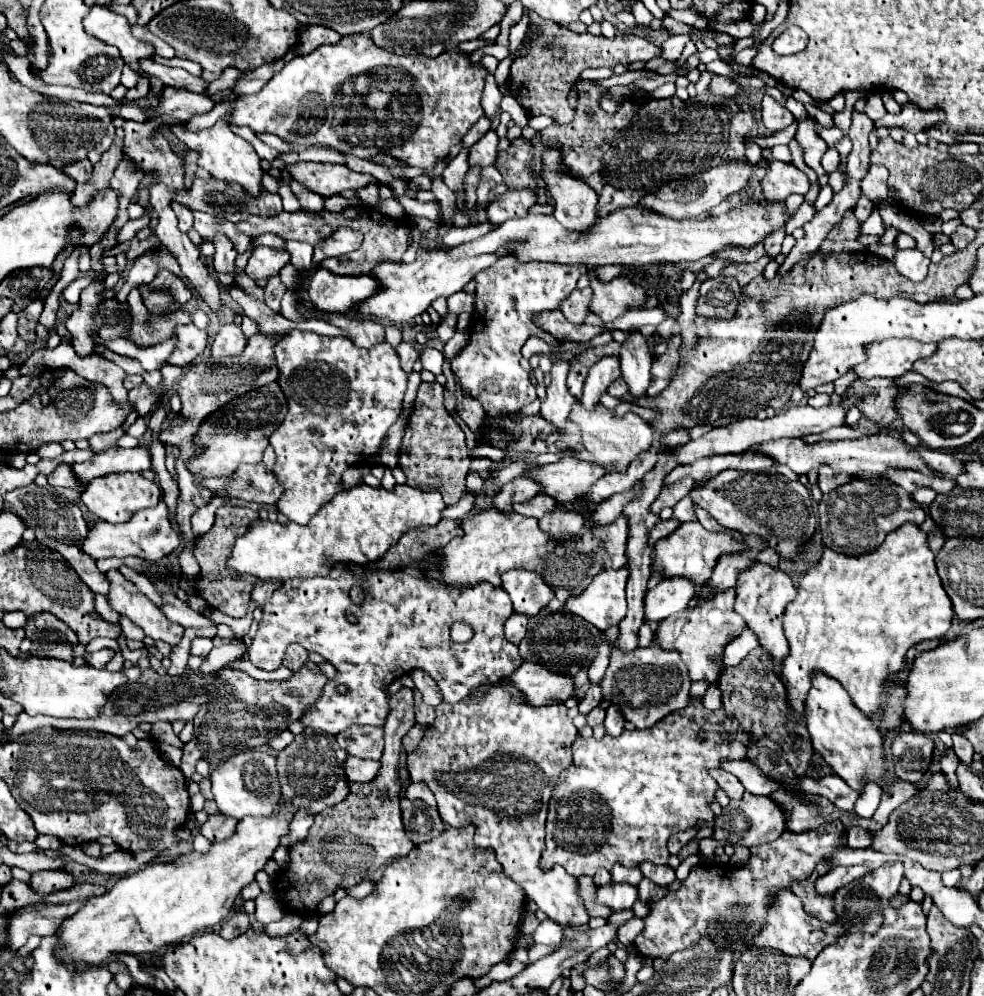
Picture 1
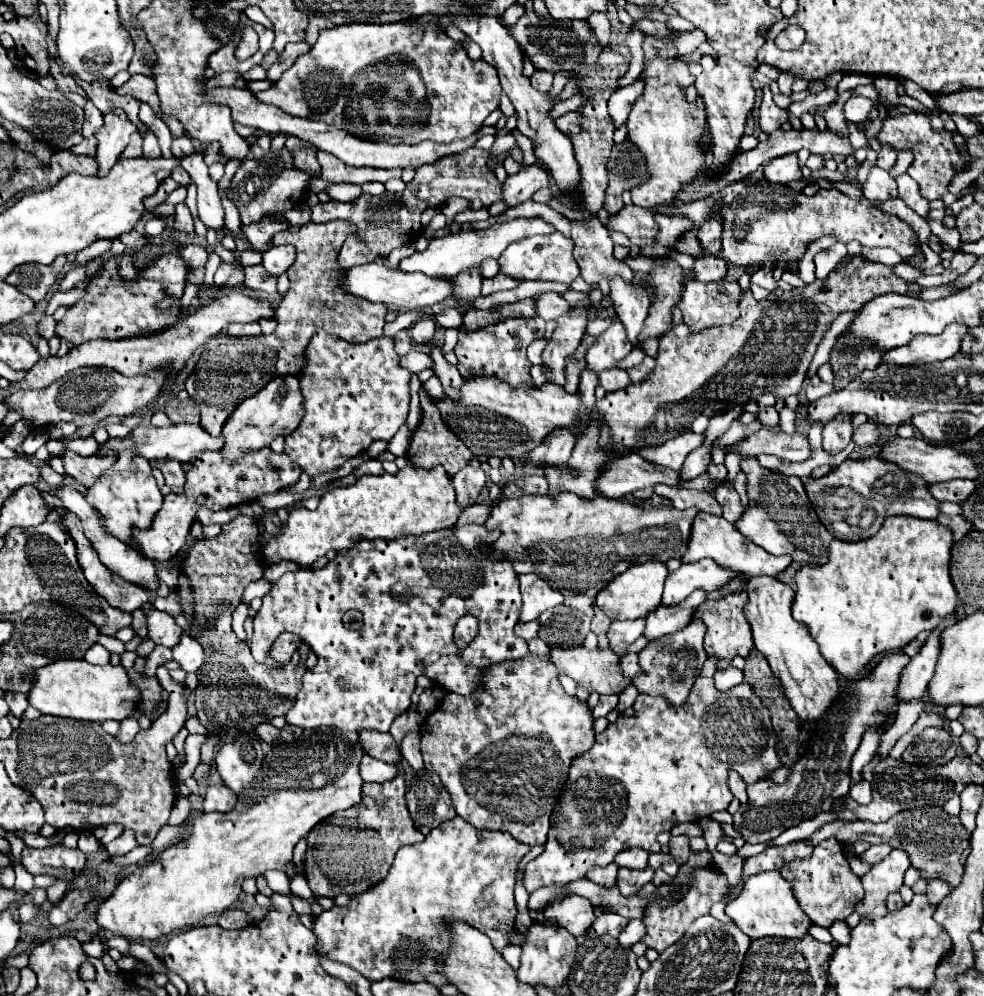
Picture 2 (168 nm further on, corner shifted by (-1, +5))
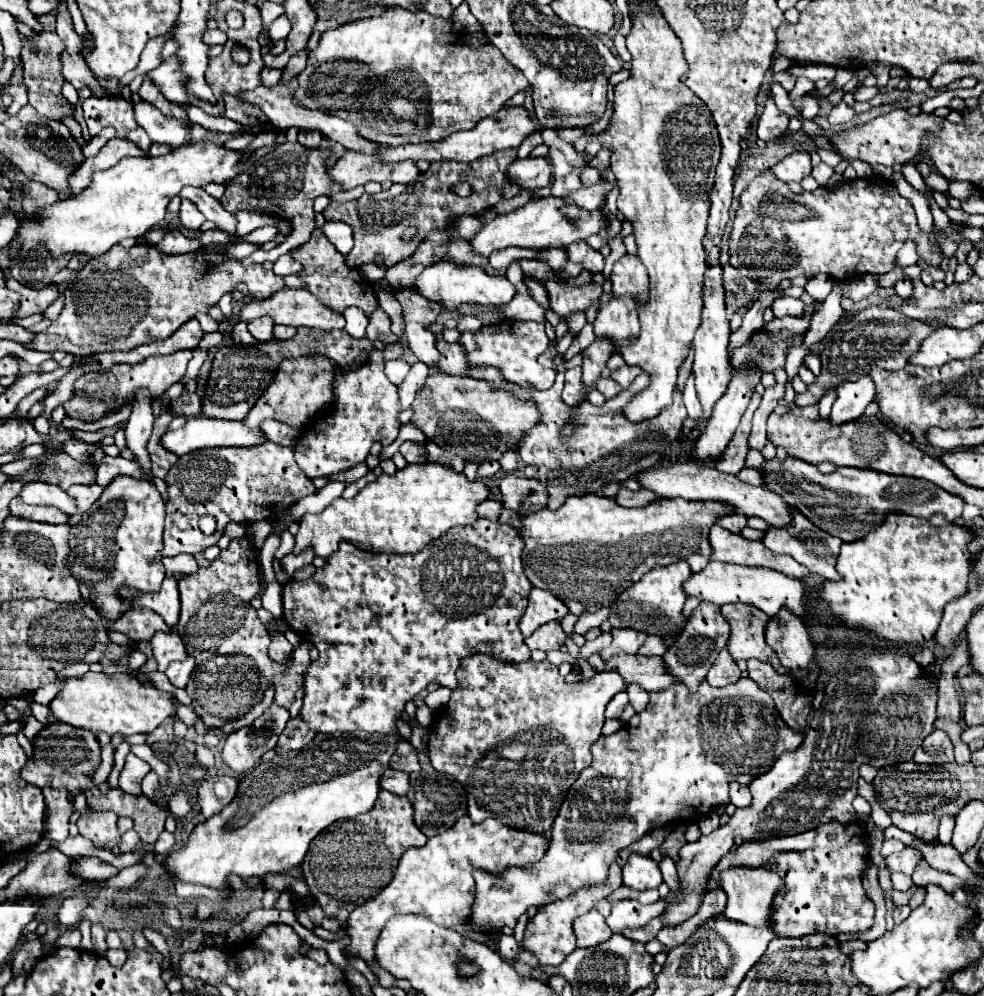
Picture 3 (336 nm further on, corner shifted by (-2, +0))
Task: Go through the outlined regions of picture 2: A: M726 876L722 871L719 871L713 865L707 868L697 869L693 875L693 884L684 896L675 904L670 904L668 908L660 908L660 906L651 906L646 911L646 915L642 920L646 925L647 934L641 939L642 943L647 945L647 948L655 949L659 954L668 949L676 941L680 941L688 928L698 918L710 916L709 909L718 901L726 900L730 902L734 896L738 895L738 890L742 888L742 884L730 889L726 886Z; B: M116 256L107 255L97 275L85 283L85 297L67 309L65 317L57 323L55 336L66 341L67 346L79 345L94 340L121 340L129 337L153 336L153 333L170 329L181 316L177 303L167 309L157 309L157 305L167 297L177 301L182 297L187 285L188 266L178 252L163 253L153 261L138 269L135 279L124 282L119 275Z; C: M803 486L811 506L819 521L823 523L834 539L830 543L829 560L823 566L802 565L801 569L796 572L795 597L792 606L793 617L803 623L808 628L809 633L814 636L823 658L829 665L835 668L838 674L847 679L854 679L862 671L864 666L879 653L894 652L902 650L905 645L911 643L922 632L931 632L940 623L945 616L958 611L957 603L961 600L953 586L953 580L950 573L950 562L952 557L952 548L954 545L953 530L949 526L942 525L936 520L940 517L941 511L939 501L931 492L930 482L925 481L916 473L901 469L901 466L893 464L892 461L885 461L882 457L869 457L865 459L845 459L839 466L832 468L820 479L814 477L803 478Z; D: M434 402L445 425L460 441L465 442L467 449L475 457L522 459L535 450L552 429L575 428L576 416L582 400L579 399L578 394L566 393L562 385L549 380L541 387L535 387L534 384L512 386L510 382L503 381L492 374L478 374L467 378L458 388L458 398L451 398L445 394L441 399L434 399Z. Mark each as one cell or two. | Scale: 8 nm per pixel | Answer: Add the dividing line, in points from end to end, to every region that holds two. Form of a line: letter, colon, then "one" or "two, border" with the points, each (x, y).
A: one
B: one
C: two, border (935, 520), (909, 514), (891, 515), (867, 538), (856, 541), (834, 538)
D: one

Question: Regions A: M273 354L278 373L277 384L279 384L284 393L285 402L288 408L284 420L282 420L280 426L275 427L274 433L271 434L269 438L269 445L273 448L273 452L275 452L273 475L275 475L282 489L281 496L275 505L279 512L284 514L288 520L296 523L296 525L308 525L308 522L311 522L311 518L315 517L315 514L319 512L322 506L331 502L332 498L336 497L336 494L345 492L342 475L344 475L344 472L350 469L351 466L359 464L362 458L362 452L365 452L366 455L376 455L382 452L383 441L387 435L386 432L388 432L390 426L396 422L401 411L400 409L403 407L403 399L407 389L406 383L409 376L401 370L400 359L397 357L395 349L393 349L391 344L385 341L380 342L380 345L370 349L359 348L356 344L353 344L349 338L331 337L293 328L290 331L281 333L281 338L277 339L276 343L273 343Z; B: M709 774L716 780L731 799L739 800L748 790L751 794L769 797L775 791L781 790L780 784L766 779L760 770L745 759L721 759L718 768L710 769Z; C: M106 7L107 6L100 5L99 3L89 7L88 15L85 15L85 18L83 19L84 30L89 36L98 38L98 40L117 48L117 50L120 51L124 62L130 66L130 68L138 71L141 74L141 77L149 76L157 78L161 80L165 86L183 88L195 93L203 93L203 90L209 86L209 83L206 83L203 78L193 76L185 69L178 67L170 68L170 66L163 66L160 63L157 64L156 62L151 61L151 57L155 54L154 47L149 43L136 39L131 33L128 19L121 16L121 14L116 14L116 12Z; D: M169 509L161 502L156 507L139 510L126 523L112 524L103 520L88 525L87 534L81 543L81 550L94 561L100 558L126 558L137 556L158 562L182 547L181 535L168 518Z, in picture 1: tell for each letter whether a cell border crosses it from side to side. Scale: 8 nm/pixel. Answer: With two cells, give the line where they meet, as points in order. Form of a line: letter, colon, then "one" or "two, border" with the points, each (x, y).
A: one
B: two, border (718, 767), (733, 773), (746, 789)
C: two, border (150, 59), (142, 58), (138, 62), (139, 67), (148, 75)
D: one

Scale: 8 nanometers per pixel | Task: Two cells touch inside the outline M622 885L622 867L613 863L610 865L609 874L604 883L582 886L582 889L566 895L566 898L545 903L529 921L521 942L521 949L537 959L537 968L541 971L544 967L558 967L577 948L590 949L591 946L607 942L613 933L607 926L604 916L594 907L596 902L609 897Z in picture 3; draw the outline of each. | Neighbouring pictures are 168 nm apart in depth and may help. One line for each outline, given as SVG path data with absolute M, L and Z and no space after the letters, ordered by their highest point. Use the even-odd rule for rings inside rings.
M613 863L610 865L609 874L607 874L604 883L582 886L582 889L566 895L566 898L545 903L544 906L539 907L537 914L529 921L526 934L521 942L521 949L537 959L537 968L540 971L544 967L558 967L571 952L577 950L576 935L573 931L575 918L593 910L596 902L609 897L610 894L614 893L614 890L622 885L622 867Z
M595 909L576 917L573 931L576 935L577 948L583 949L601 945L601 942L607 942L613 934L607 926L604 916Z

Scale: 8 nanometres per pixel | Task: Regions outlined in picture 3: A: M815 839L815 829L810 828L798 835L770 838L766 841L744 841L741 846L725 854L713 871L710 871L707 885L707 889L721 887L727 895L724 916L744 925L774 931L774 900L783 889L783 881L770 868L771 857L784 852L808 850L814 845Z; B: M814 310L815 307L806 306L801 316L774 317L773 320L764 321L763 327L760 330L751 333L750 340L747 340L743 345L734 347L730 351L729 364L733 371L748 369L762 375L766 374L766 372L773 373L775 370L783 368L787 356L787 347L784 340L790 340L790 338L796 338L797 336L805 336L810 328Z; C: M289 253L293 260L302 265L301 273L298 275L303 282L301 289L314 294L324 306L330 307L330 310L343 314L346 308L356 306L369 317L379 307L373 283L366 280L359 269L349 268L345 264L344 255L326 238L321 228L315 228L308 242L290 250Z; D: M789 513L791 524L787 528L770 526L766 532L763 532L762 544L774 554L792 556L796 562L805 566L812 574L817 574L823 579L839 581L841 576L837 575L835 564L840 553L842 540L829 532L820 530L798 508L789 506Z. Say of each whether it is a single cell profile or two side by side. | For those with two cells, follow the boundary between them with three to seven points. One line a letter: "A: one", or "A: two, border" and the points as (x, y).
A: two, border (769, 866), (727, 867), (719, 875), (719, 886)
B: one
C: one
D: one

